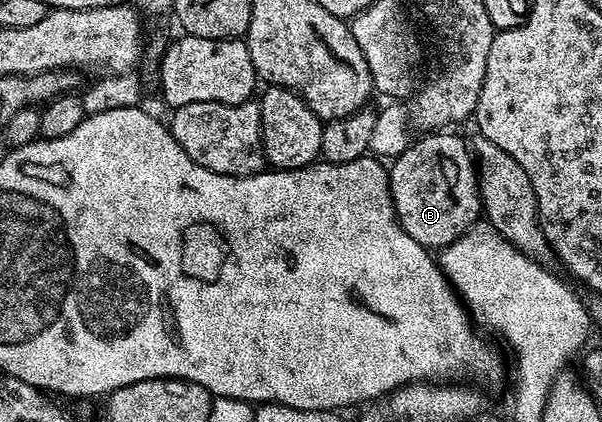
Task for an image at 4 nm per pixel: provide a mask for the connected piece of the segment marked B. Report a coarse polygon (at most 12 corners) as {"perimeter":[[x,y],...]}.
{"perimeter":[[449,130],[388,165],[397,220],[440,250],[478,223],[479,169]]}

